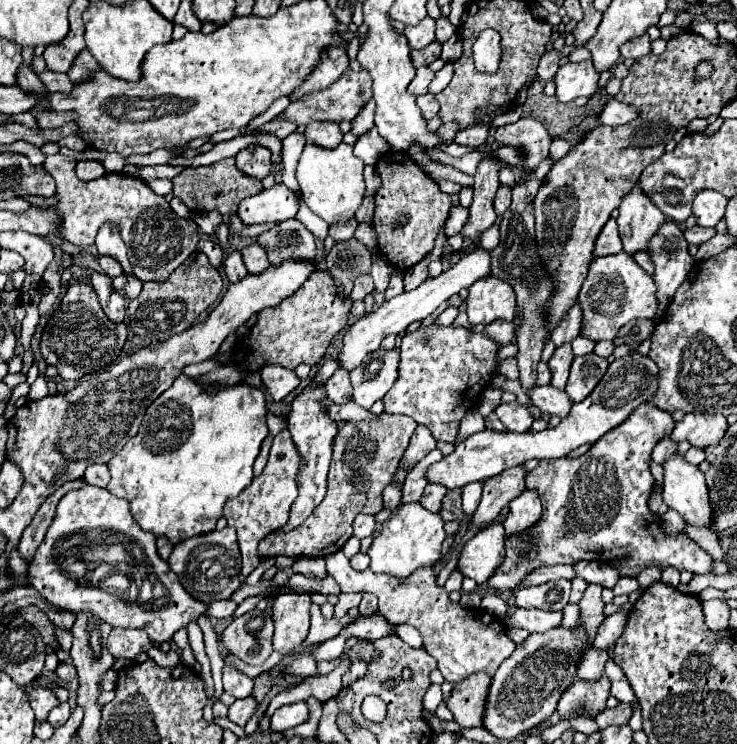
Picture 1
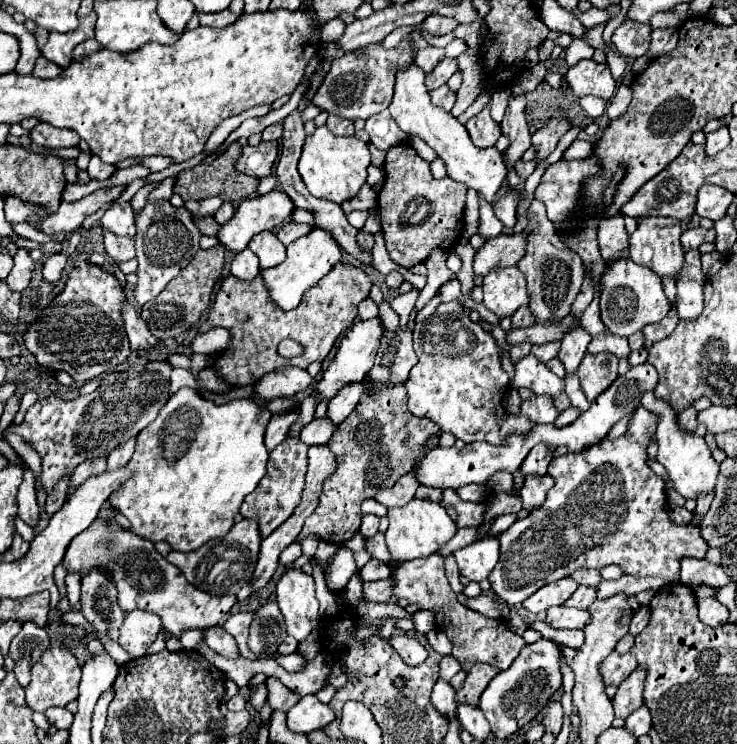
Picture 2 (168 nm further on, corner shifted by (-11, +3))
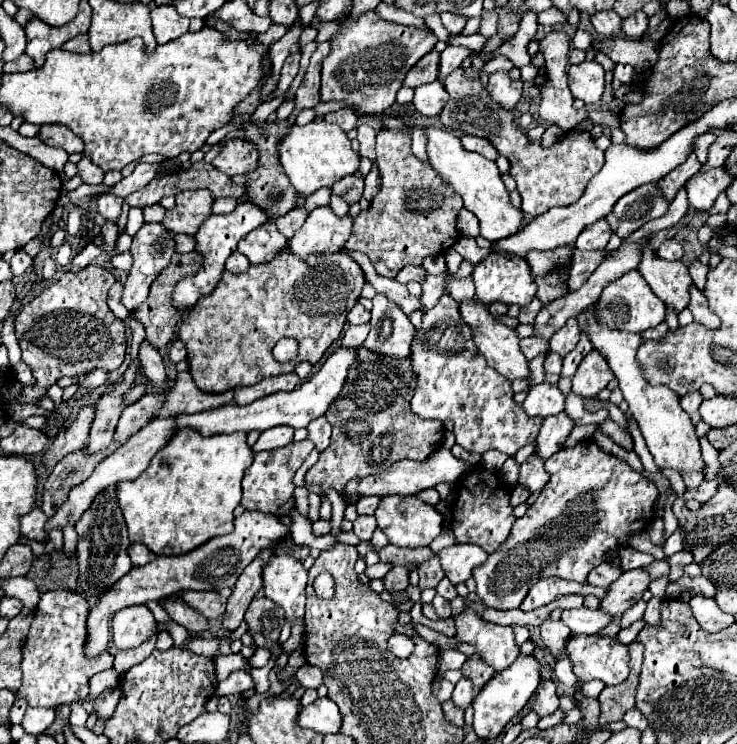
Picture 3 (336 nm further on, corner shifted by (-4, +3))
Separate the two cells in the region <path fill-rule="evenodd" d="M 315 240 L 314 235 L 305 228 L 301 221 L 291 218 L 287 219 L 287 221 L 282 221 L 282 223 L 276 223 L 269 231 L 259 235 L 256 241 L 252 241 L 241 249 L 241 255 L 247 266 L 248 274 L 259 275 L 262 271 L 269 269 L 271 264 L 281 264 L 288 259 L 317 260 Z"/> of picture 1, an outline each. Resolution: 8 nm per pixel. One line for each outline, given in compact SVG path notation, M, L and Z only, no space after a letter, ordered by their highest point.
M296 218L276 223L273 228L256 238L265 248L269 262L281 264L288 259L317 260L315 237Z
M255 241L247 244L241 249L242 259L247 266L248 274L259 275L262 271L266 271L271 266L267 252Z

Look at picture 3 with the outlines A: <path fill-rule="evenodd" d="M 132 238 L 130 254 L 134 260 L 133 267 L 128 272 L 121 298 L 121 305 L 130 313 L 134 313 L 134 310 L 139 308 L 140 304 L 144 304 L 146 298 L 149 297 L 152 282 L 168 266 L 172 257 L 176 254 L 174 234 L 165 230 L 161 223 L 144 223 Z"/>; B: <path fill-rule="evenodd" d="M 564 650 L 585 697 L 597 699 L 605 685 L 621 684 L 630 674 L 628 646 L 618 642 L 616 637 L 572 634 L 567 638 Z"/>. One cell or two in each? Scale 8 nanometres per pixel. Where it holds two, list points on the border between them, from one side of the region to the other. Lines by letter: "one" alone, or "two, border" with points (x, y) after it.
A: one
B: two, border (579, 684), (594, 678), (598, 678), (606, 684)

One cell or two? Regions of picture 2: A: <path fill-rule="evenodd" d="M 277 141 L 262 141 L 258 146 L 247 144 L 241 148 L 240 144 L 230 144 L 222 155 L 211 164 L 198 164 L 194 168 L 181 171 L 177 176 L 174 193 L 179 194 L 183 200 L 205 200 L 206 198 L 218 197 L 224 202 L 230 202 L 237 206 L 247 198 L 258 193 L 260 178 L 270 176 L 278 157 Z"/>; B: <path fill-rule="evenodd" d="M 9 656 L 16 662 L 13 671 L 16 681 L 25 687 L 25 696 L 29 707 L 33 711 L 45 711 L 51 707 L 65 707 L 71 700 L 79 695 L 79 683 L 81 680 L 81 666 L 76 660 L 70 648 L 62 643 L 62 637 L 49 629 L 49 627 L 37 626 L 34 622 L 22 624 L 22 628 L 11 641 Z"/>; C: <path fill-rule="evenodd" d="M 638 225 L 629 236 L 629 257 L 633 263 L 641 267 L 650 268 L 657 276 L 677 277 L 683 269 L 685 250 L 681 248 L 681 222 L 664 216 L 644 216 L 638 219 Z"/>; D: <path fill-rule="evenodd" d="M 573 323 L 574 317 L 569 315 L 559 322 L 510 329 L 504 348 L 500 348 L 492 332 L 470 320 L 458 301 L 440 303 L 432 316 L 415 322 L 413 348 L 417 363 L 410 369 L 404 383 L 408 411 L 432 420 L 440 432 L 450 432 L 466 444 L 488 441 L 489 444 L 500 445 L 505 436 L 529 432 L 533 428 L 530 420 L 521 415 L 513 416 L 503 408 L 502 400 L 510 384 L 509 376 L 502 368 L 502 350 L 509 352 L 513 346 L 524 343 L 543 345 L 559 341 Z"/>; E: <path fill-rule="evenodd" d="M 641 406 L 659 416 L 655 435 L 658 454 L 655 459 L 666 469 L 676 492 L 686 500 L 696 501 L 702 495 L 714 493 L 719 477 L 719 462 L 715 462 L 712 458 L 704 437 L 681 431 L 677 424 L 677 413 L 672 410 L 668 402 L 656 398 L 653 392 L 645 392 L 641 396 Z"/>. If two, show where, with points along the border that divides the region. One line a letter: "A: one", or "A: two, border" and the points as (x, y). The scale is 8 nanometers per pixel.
A: two, border (241, 148), (240, 154), (235, 161), (235, 169), (259, 178)
B: two, border (45, 627), (49, 636), (48, 645), (40, 659), (31, 666), (30, 679), (24, 686)
C: one
D: one
E: one

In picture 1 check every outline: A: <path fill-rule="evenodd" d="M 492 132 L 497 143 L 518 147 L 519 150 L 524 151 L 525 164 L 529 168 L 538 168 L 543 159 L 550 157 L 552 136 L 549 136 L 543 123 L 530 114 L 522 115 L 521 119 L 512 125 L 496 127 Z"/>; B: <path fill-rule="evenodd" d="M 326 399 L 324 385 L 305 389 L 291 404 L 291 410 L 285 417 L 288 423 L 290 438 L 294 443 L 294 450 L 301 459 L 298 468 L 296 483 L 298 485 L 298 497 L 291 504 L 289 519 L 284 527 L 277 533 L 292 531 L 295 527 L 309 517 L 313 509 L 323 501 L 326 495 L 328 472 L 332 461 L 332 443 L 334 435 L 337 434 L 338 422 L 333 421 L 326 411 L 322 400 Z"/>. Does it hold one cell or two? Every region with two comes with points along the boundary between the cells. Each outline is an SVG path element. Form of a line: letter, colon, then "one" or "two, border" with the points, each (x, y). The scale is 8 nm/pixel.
A: one
B: one

